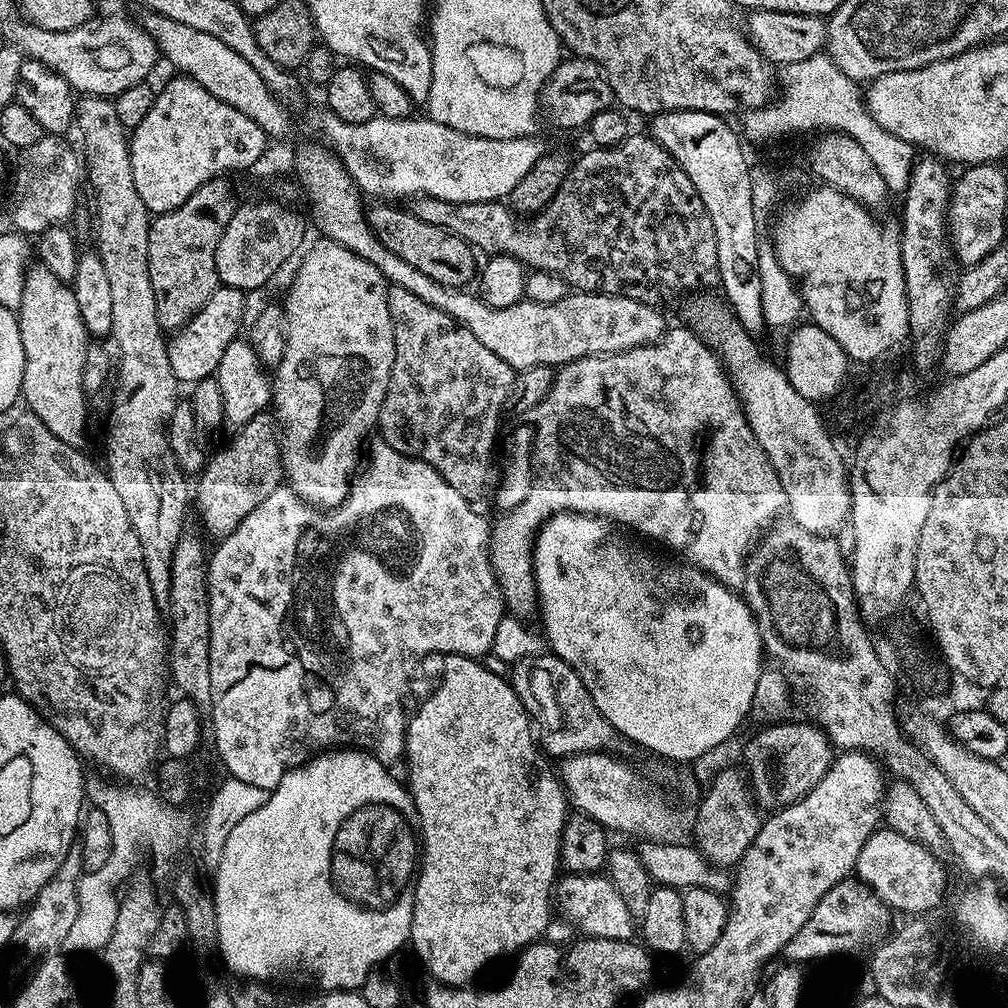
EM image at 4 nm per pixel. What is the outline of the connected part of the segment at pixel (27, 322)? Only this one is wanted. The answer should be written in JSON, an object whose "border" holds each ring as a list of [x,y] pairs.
{"border":[[[33,263],[24,273],[24,289],[20,299],[18,319],[24,351],[24,377],[20,387],[23,403],[27,411],[38,417],[50,430],[50,434],[54,434],[72,448],[83,449],[84,427],[88,424],[88,404],[84,401],[86,393],[82,386],[86,333],[82,314],[78,314],[78,302],[74,302],[71,287],[54,274],[50,274],[50,270],[46,270],[44,264]]]}

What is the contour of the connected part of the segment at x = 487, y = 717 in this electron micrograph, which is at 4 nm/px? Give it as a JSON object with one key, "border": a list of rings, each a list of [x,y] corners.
{"border":[[[471,656],[443,657],[444,665],[440,668],[440,685],[432,692],[432,697],[416,712],[416,717],[409,719],[404,733],[404,756],[408,760],[408,780],[406,787],[412,795],[418,821],[418,840],[422,845],[422,855],[418,860],[418,875],[415,877],[414,910],[412,911],[412,934],[410,948],[416,951],[418,959],[424,963],[426,971],[433,981],[449,986],[468,986],[487,964],[495,962],[499,956],[511,957],[541,939],[548,928],[548,919],[554,916],[554,885],[561,871],[560,843],[562,830],[570,815],[570,805],[564,795],[564,785],[559,775],[548,763],[549,757],[538,750],[538,741],[534,735],[534,725],[528,718],[528,711],[522,706],[511,683],[496,672],[483,668],[479,659]]]}

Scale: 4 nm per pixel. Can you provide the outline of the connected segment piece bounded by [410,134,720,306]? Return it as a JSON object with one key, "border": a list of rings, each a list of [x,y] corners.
{"border":[[[629,135],[627,139],[613,148],[589,147],[589,152],[581,154],[577,160],[569,167],[568,177],[562,182],[558,194],[545,206],[541,212],[535,213],[525,224],[519,224],[517,213],[513,212],[507,203],[499,200],[487,200],[486,202],[446,202],[433,196],[417,196],[411,201],[410,211],[422,222],[430,222],[430,226],[444,228],[447,232],[452,232],[458,238],[462,238],[466,243],[472,245],[477,253],[487,254],[488,256],[512,256],[519,260],[521,264],[532,270],[546,270],[558,274],[568,283],[569,289],[576,292],[598,292],[602,296],[625,296],[634,298],[643,304],[653,306],[663,305],[663,300],[668,300],[671,296],[680,296],[683,292],[695,293],[697,290],[708,290],[720,283],[720,271],[718,270],[718,242],[714,238],[714,222],[710,222],[710,214],[706,214],[706,206],[702,206],[702,198],[698,198],[698,190],[694,190],[694,182],[686,178],[686,174],[674,162],[672,155],[667,152],[655,140],[647,135]]]}

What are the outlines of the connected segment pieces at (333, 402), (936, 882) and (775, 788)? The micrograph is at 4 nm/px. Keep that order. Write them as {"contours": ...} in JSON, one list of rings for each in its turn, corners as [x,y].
{"contours":[[[[320,238],[320,241],[308,253],[306,252],[299,257],[299,260],[301,259],[300,265],[297,266],[296,273],[292,276],[292,285],[289,286],[284,300],[282,299],[284,353],[280,363],[275,365],[274,375],[271,377],[272,402],[270,412],[274,417],[274,427],[280,441],[280,467],[287,487],[291,488],[292,493],[304,503],[311,504],[317,510],[327,510],[339,508],[349,494],[350,485],[357,475],[358,465],[362,460],[362,445],[369,439],[368,431],[371,428],[373,431],[377,427],[380,418],[380,407],[384,401],[386,386],[390,382],[390,370],[394,366],[396,351],[394,350],[394,330],[390,322],[390,306],[388,305],[389,285],[386,283],[384,275],[373,264],[366,262],[366,258],[358,258],[358,254],[346,250],[346,246],[327,238]]],[[[887,826],[872,832],[858,854],[854,872],[863,880],[872,893],[887,904],[889,909],[908,914],[928,914],[944,900],[944,887],[948,876],[944,873],[944,864],[933,849],[922,846]]],[[[769,723],[769,728],[754,733],[744,748],[742,768],[752,789],[752,799],[764,810],[785,808],[810,794],[834,759],[832,741],[815,723],[784,723]]]]}

